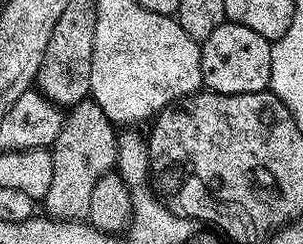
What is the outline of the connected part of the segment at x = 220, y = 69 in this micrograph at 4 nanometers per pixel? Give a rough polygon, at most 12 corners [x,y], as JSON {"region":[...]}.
{"region":[[226,20],[200,42],[208,92],[269,89],[273,45]]}

